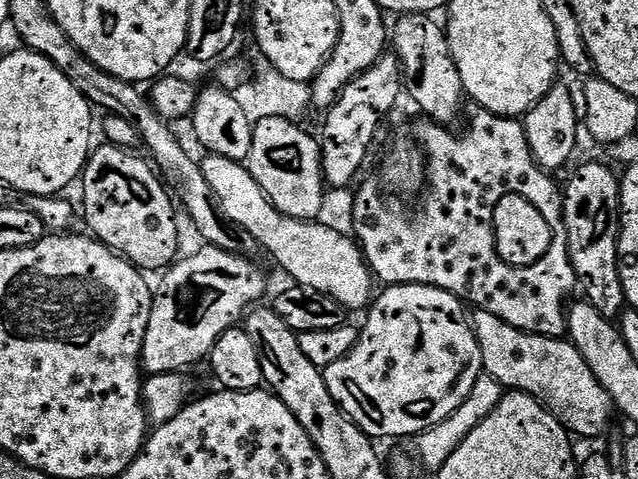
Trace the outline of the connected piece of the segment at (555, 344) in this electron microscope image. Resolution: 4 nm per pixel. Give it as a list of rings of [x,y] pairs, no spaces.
[[[477,309],[472,314],[473,330],[477,336],[477,342],[481,345],[481,364],[488,376],[494,377],[506,390],[526,393],[536,401],[559,423],[564,429],[568,429],[574,438],[597,437],[609,425],[609,420],[615,417],[613,401],[603,391],[603,387],[595,379],[591,367],[579,355],[573,342],[560,337],[544,337],[538,333],[524,333],[491,315],[485,309]]]

